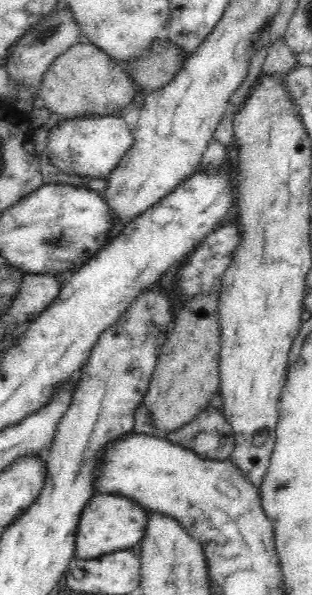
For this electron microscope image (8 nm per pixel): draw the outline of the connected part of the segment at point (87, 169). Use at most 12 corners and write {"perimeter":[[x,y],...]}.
{"perimeter":[[121,115],[65,119],[46,156],[107,179],[133,141]]}

